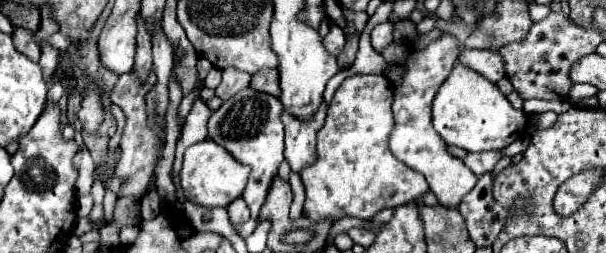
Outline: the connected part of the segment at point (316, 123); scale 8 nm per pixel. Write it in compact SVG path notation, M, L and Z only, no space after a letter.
M327 102L319 106L311 122L299 122L299 118L291 118L291 114L283 110L281 122L285 126L285 160L293 172L301 172L301 168L315 162L315 138L325 122L325 112Z

